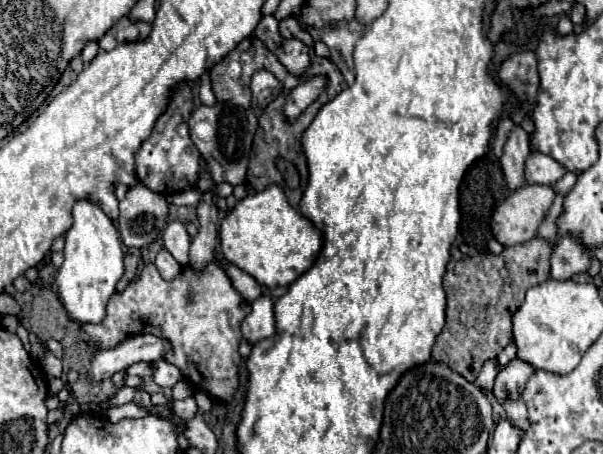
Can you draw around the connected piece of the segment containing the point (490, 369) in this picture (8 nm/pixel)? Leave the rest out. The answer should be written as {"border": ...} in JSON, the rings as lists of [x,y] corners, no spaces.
{"border":[[[496,358],[486,360],[486,364],[482,366],[482,370],[480,370],[478,378],[476,378],[476,386],[490,390],[494,386],[494,378],[496,378],[498,370],[500,370],[500,366],[498,366],[498,360]]]}

